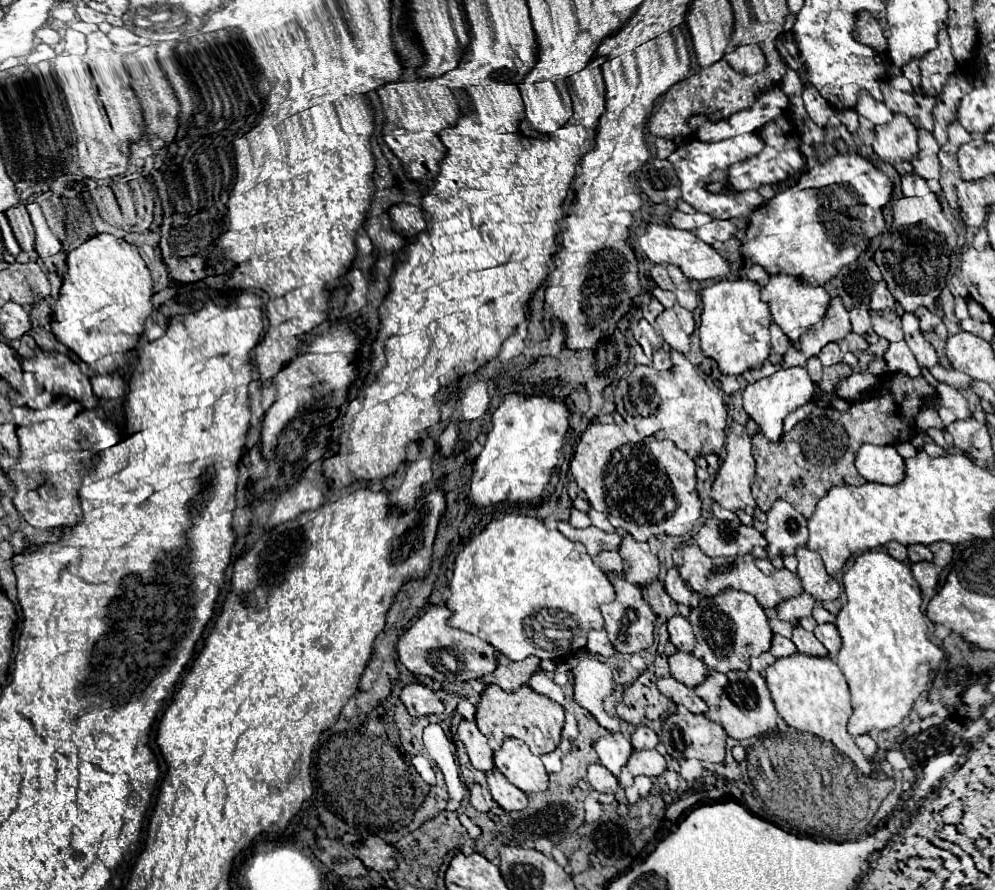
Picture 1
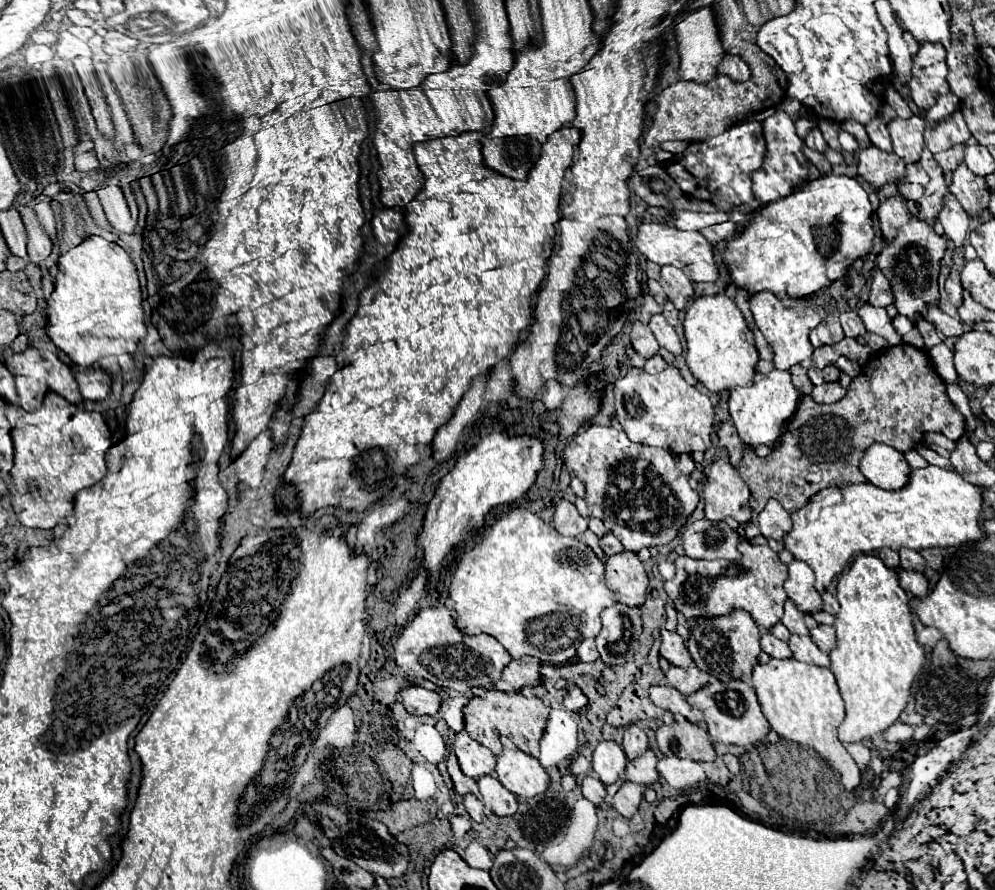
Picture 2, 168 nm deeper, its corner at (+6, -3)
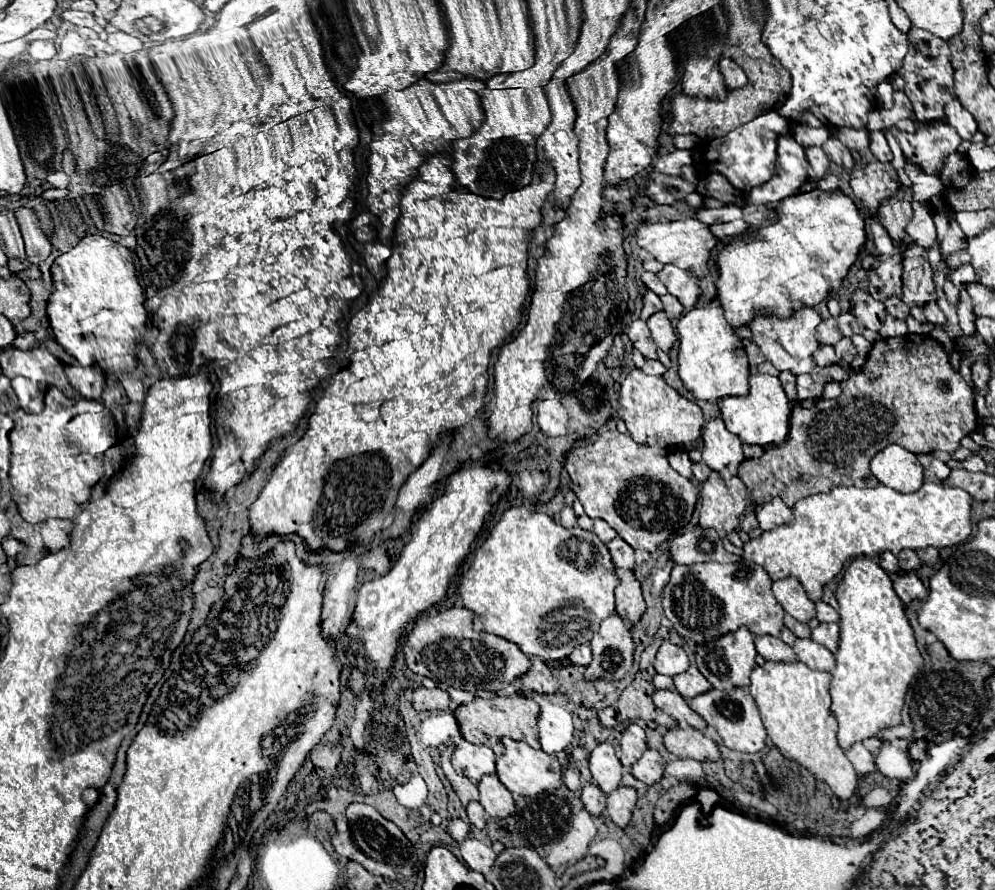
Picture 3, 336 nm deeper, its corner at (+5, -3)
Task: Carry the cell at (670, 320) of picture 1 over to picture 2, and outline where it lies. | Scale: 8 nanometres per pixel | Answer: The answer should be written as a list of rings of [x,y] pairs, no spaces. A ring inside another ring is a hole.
[[[654,315],[648,323],[648,327],[652,329],[656,341],[660,343],[660,347],[666,347],[672,355],[680,355],[682,353],[682,345],[680,345],[680,339],[674,331],[672,325],[668,325],[668,321],[664,319],[664,315]]]

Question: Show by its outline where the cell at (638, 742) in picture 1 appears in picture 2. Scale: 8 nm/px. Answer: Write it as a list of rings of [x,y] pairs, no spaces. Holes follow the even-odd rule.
[[[630,725],[630,727],[626,727],[622,745],[624,745],[626,757],[628,759],[636,759],[636,757],[644,755],[644,751],[648,749],[648,737],[638,725]]]

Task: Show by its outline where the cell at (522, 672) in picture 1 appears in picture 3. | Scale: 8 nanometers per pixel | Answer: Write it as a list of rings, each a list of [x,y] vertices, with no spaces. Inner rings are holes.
[[[533,657],[533,665],[531,669],[521,675],[519,679],[513,681],[515,687],[519,687],[523,693],[555,693],[557,691],[557,679],[553,677],[551,669],[539,659],[539,657]]]

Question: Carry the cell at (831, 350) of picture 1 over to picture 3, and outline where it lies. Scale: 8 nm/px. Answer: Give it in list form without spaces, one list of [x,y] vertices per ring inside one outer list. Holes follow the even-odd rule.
[[[821,345],[821,347],[813,353],[813,359],[815,359],[815,363],[817,363],[819,367],[837,363],[837,355],[835,355],[835,351],[833,351],[831,345]]]

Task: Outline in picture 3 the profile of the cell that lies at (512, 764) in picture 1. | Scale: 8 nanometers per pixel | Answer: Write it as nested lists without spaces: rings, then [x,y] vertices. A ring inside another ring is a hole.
[[[509,737],[503,739],[503,745],[505,753],[497,759],[497,777],[509,791],[527,797],[537,797],[543,791],[555,791],[557,787],[561,787],[561,763],[555,755],[549,755],[543,749],[533,749],[525,741],[513,741]]]

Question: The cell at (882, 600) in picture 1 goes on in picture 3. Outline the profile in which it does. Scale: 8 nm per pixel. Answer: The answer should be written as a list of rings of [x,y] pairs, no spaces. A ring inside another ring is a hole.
[[[857,557],[849,563],[847,571],[843,573],[841,583],[837,585],[835,597],[839,601],[839,627],[841,627],[841,643],[837,657],[837,667],[833,669],[831,681],[831,711],[839,725],[839,747],[847,751],[853,743],[859,743],[867,737],[877,735],[879,729],[891,727],[905,703],[905,693],[911,680],[919,673],[923,665],[923,657],[915,645],[915,635],[905,617],[903,603],[893,591],[893,583],[889,575],[871,559]]]

